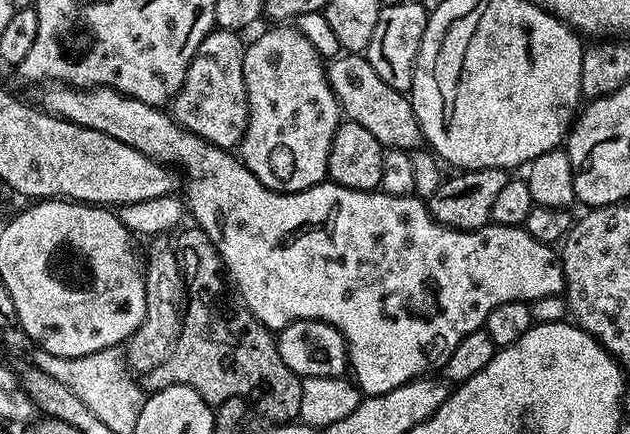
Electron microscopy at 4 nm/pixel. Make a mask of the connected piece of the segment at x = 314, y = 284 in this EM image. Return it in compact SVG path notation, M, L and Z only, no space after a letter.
M48 85L44 89L42 107L48 114L58 115L66 121L77 123L83 127L105 131L110 137L118 137L118 141L138 149L140 153L146 153L151 159L156 159L160 163L167 163L181 172L184 170L188 174L189 181L192 182L188 187L188 195L186 194L187 214L196 218L193 219L195 226L203 229L206 237L210 237L210 241L218 249L223 270L226 275L228 271L229 276L227 275L227 278L230 283L230 278L232 278L232 283L236 286L237 292L235 291L235 294L238 296L239 302L247 307L250 314L262 326L267 327L273 333L279 333L283 327L299 319L317 319L323 323L334 325L334 329L342 332L344 340L348 342L350 371L351 374L356 374L354 382L365 396L390 393L394 389L398 389L398 385L406 385L411 379L427 376L431 372L428 371L431 367L443 368L444 362L450 357L450 353L454 353L458 341L462 341L464 335L469 335L483 328L490 309L495 309L498 305L506 305L506 301L522 301L531 305L538 297L563 296L565 294L564 267L560 263L559 254L549 244L534 241L534 237L530 237L530 233L525 231L523 227L507 227L492 223L487 227L479 227L473 231L459 231L439 223L428 212L427 202L415 194L394 197L379 189L359 191L331 181L325 181L310 189L302 189L294 193L271 191L261 185L258 177L254 177L254 173L250 173L250 169L246 169L246 165L240 162L231 150L216 147L194 133L190 133L185 127L180 127L167 110L151 107L146 101L138 101L134 97L123 95L121 91L115 91L112 87L85 89L67 85Z

